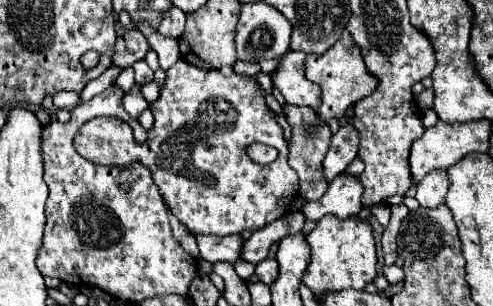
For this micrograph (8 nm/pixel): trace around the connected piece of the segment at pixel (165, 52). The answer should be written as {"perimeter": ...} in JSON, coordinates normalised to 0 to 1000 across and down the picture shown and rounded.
{"perimeter":[[[282,75],[282,101],[298,121],[306,160],[323,180],[323,212],[331,232],[339,232],[351,206],[359,206],[367,193],[367,173],[359,160],[359,134],[331,121],[323,108],[314,108],[298,75]]]}

